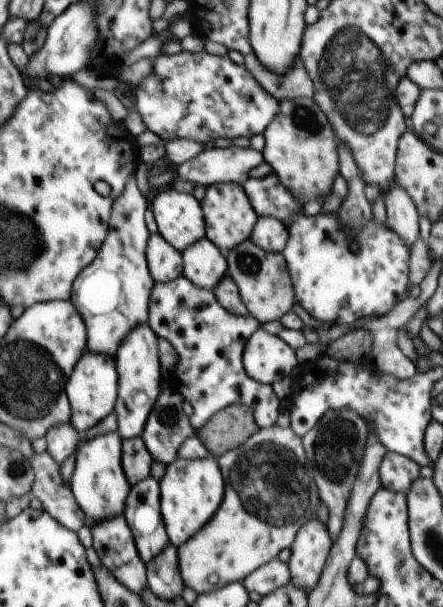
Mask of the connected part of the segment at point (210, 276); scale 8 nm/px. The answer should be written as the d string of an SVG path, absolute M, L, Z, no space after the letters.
M206 236L182 253L183 276L199 288L214 290L220 280L228 274L225 252L215 246Z

